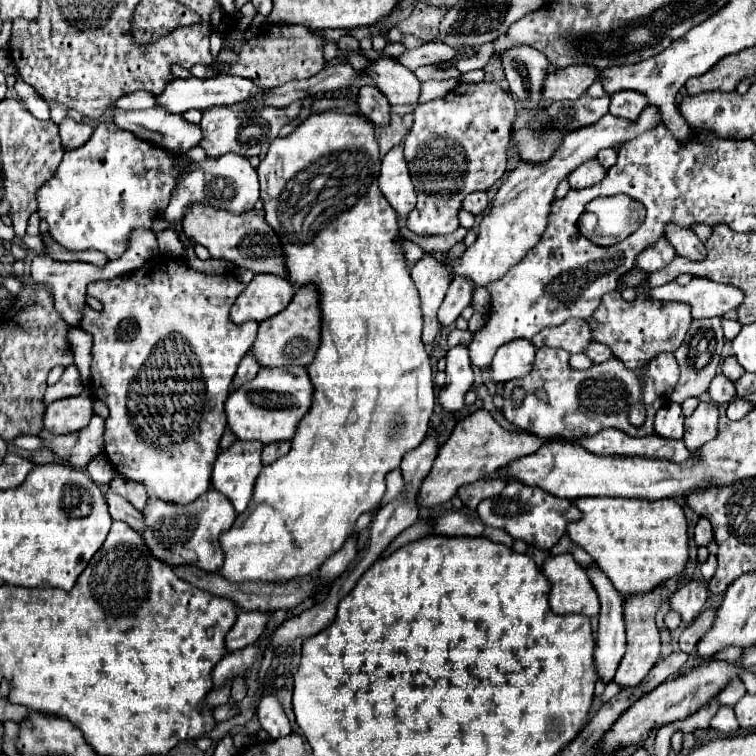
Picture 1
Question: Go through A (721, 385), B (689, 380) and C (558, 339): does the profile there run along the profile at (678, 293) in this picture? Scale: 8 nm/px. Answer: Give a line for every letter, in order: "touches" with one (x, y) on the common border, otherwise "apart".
A: apart
B: touches (707, 318)
C: apart

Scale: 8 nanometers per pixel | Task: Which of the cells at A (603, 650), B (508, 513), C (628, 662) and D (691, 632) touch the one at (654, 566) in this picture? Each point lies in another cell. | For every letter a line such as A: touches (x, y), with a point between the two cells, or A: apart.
A: touches (609, 578)
B: touches (574, 519)
C: touches (645, 592)
D: apart

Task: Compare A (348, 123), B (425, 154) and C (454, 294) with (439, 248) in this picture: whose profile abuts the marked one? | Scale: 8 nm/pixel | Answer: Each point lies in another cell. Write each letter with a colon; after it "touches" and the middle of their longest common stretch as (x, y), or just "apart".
A: touches (398, 227)
B: touches (428, 235)
C: apart

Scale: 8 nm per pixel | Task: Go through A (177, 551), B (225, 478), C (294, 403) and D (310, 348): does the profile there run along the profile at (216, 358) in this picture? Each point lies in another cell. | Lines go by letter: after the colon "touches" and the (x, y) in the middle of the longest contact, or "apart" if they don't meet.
A: touches (176, 503)
B: touches (213, 468)
C: touches (223, 409)
D: touches (256, 336)

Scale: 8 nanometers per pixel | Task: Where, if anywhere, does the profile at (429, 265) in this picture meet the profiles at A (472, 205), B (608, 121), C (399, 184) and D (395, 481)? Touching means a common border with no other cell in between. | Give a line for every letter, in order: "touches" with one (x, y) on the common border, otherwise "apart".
A: apart
B: touches (449, 266)
C: apart
D: apart

